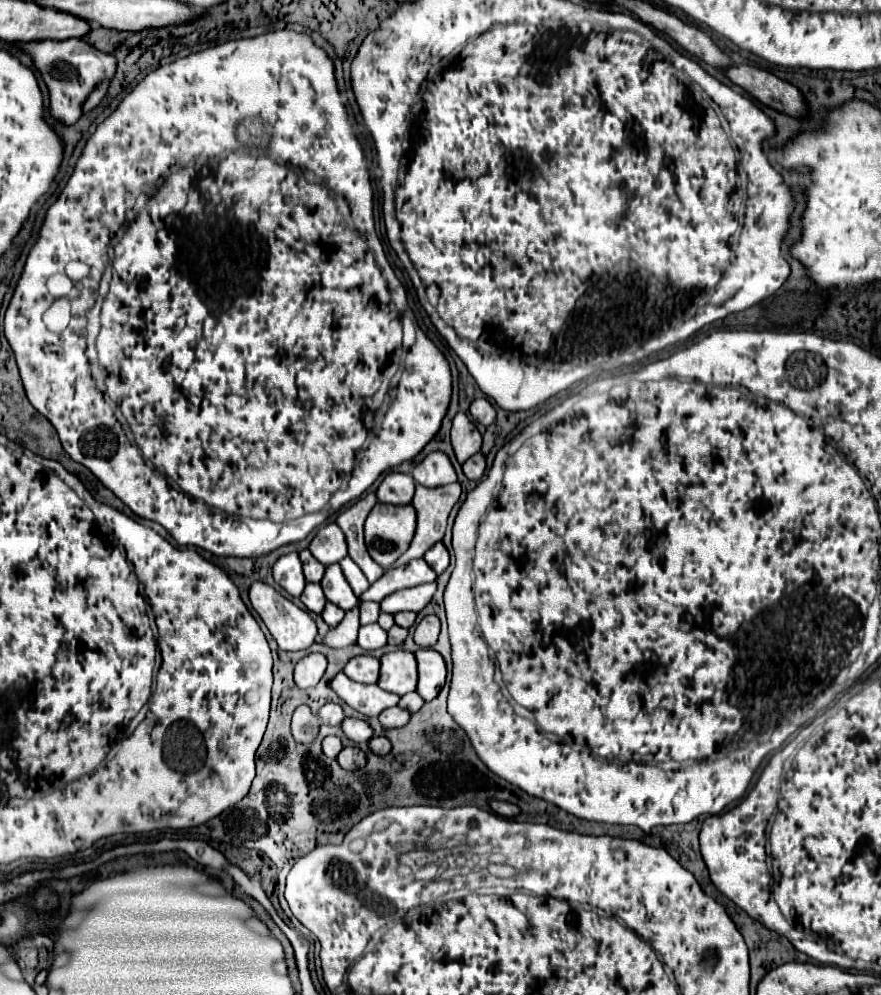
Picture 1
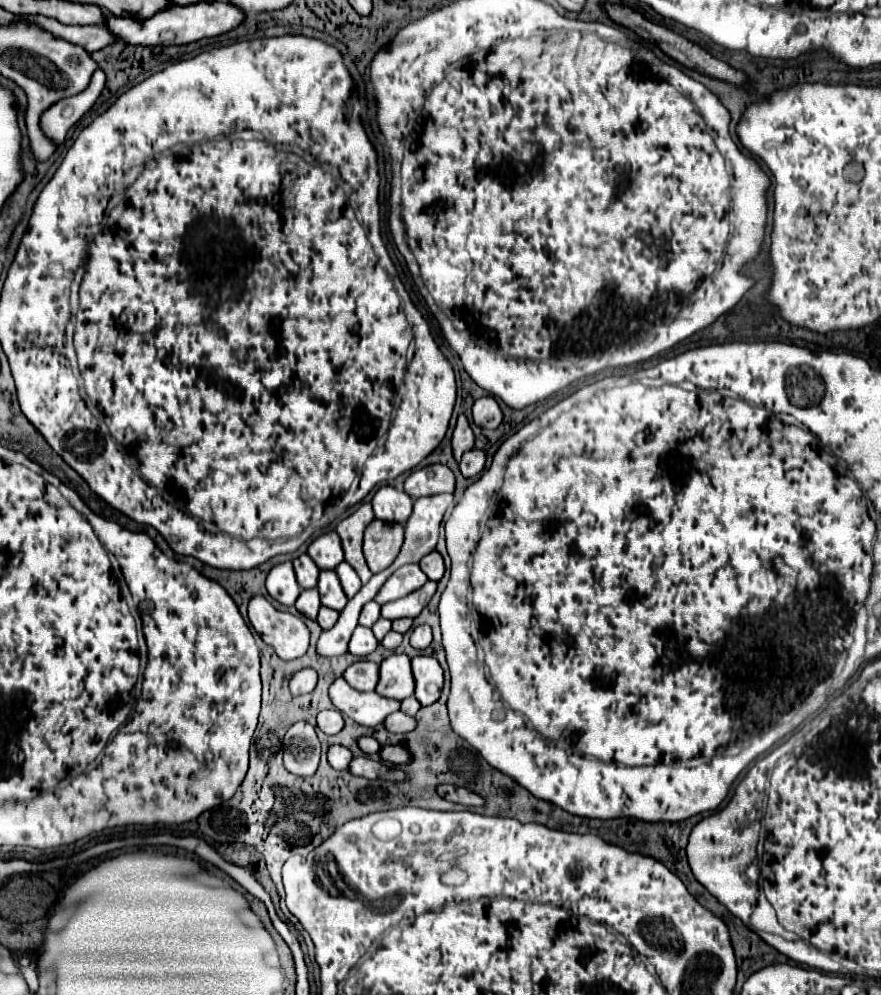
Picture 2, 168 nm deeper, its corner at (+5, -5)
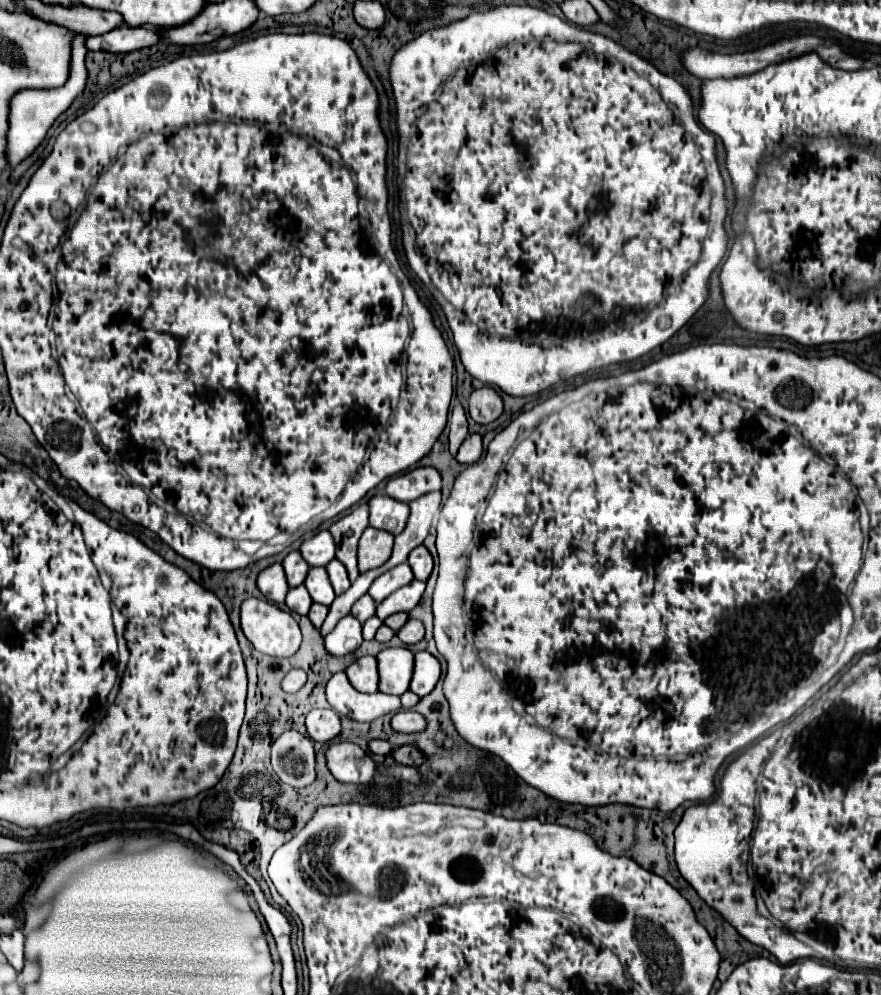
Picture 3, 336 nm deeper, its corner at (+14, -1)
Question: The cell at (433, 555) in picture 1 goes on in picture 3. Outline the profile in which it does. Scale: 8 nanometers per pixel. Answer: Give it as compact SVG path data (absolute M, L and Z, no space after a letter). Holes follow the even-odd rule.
M417 546L415 550L411 550L407 562L409 562L415 578L421 582L427 582L427 578L431 576L431 570L433 570L433 558L431 558L429 550L425 546Z

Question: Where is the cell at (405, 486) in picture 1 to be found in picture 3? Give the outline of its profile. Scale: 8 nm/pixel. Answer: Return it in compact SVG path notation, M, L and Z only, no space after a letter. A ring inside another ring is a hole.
M373 496L369 500L369 526L377 528L377 530L385 530L391 532L393 536L401 534L407 518L409 518L409 506L403 502L397 502L389 496Z

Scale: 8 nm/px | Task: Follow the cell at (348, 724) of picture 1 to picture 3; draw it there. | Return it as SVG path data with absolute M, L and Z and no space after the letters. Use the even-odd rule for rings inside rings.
M371 740L369 742L369 750L373 754L381 754L381 756L389 756L393 752L393 746L387 740Z

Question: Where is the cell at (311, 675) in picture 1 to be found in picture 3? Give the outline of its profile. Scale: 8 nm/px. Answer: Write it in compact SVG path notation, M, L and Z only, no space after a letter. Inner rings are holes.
M291 670L291 672L283 678L281 686L283 686L285 692L297 692L297 690L305 684L305 680L307 680L307 674L305 674L303 670Z

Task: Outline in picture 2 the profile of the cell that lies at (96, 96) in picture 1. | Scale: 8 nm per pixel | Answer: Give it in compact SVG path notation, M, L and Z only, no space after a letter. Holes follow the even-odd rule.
M96 70L84 92L60 100L58 104L50 106L48 112L42 114L42 128L56 144L62 144L66 132L94 106L100 92L104 90L104 82L106 82L106 74L102 70Z

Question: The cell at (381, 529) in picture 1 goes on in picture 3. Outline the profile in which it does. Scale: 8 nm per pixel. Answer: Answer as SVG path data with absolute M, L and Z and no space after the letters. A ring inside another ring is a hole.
M367 528L359 540L359 572L373 570L385 564L391 556L393 536L385 530Z

